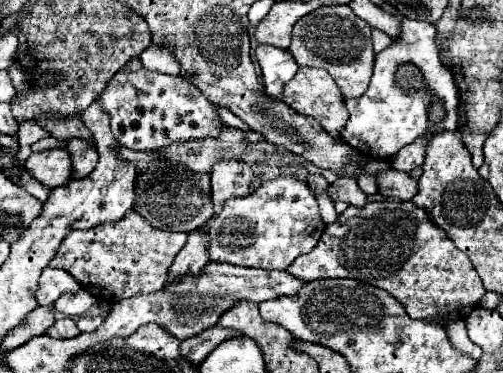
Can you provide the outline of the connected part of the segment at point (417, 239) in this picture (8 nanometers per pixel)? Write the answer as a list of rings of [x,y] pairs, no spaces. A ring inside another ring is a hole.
[[[384,200],[384,202],[368,202],[366,206],[348,206],[342,214],[338,214],[338,220],[330,226],[326,226],[322,238],[318,240],[318,246],[310,254],[304,254],[302,258],[296,258],[286,272],[294,278],[308,280],[320,280],[320,278],[354,278],[362,280],[366,284],[372,284],[376,288],[386,290],[392,294],[406,310],[410,318],[438,322],[446,326],[452,320],[466,318],[474,308],[478,306],[480,298],[486,294],[482,280],[478,278],[470,258],[456,250],[454,242],[448,240],[448,236],[428,218],[426,210],[414,206],[414,202],[398,202],[398,200]]]

